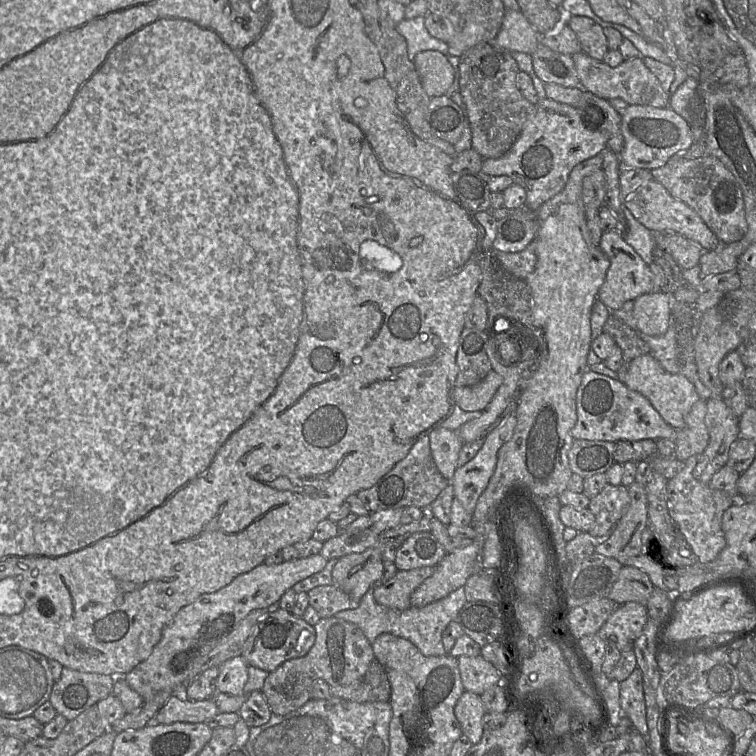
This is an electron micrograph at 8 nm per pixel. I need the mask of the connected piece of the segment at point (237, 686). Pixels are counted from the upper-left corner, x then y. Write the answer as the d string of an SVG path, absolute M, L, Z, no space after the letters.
M242 655L226 660L219 667L216 680L217 693L244 695L244 686L248 680L248 666Z

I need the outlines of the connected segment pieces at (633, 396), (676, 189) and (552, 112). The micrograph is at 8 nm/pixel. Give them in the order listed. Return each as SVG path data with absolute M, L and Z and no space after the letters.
M587 370L576 395L577 422L571 430L574 439L618 442L667 438L676 441L677 430L667 424L649 400L629 389L619 379Z
M674 155L663 167L651 171L676 199L691 207L714 232L721 244L738 242L748 231L742 189L734 175L712 155L687 159Z
M545 98L539 100L512 147L500 158L486 158L481 172L489 176L507 175L526 191L526 207L536 211L565 187L572 169L607 148L607 137L587 129L578 110Z

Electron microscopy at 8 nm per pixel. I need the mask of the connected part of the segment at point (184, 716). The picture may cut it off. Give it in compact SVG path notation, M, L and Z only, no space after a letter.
M171 695L155 715L154 721L157 724L211 723L219 713L213 699L189 700L183 695Z

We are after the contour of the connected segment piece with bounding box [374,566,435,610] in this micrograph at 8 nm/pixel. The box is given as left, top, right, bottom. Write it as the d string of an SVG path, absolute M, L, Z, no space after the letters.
M425 566L412 570L398 570L395 576L374 588L374 598L382 606L406 610L411 607L412 593L435 571L435 567Z

